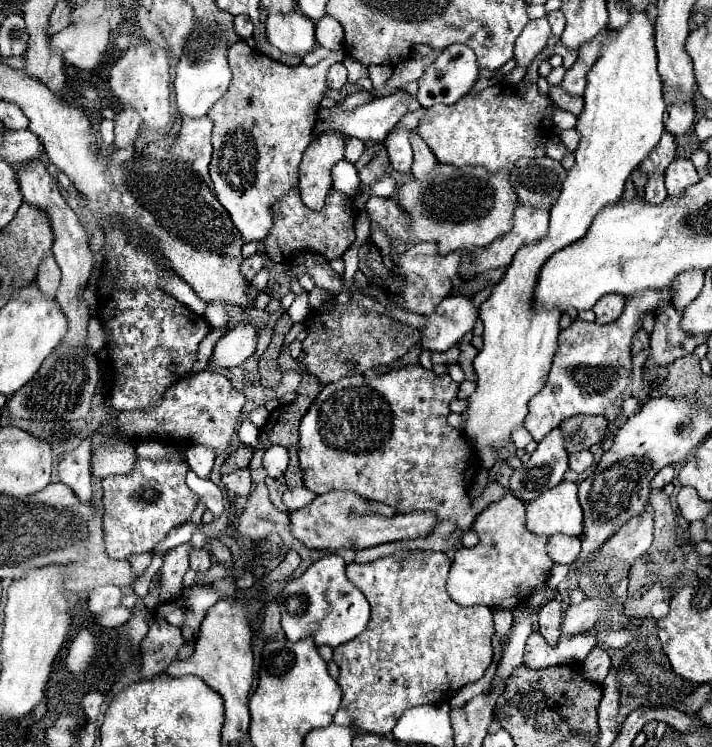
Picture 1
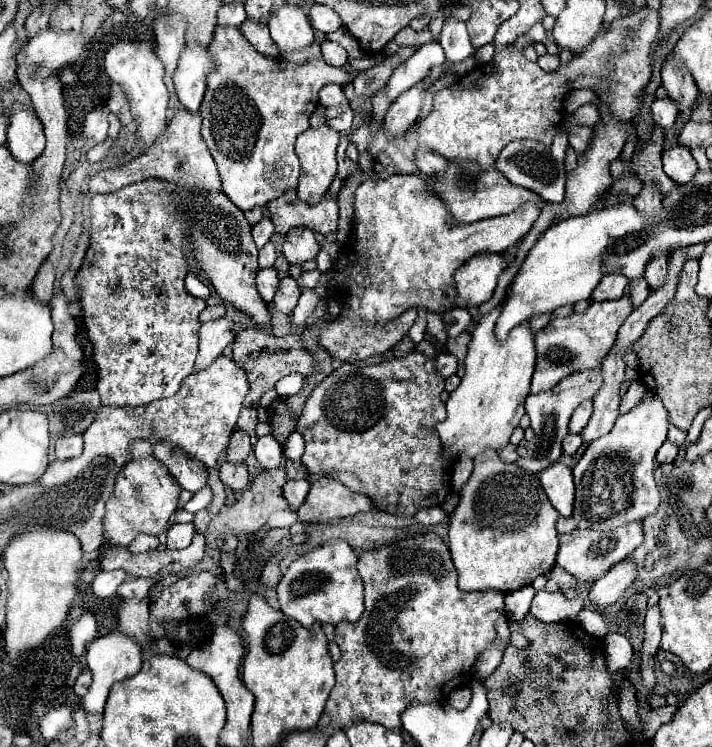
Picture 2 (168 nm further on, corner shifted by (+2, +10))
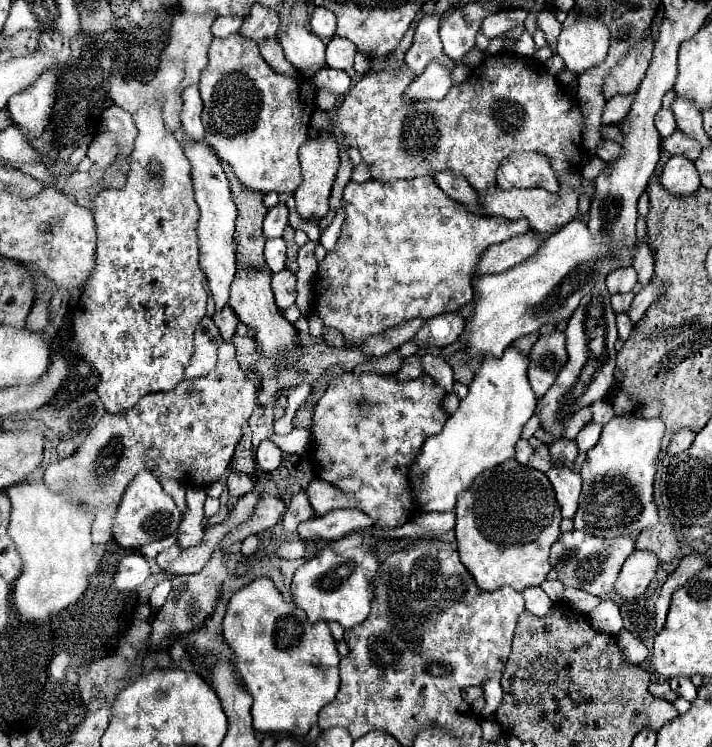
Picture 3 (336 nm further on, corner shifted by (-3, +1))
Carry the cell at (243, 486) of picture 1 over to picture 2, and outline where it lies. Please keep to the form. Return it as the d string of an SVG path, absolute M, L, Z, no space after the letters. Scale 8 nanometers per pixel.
M223 462L219 468L219 476L221 476L221 482L233 490L245 490L249 486L247 466L243 462L239 462L239 464Z

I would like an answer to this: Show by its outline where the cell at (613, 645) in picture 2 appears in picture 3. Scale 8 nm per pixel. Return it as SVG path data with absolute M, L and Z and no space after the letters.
M626 629L620 631L620 635L618 635L618 645L620 645L620 649L624 649L622 653L624 653L624 659L626 659L628 663L642 663L642 661L646 661L646 657L650 655L648 647L646 647L636 635L632 635L632 633L626 631Z

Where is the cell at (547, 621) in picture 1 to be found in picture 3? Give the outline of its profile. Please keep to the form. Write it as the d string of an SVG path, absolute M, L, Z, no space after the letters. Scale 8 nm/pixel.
M528 587L522 591L522 597L526 601L526 611L536 617L546 617L554 607L554 601L542 591L542 587Z

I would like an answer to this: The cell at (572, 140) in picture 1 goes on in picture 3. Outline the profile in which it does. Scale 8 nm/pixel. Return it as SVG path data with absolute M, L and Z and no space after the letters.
M628 93L628 95L620 95L620 97L608 99L606 107L604 107L604 113L602 113L602 123L604 125L616 125L616 123L620 123L628 115L630 105L634 101L634 95L636 93Z

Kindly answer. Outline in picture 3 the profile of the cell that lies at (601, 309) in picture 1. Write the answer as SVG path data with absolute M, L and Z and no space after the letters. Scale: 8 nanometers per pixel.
M632 265L628 267L620 267L616 271L612 271L608 277L606 277L606 285L608 285L608 291L614 295L614 293L628 293L632 291L632 287L636 285L636 271Z

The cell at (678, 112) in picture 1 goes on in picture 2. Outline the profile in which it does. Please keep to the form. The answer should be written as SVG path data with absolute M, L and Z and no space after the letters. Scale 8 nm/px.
M663 98L663 100L655 100L651 104L651 114L655 124L659 124L663 130L669 130L679 114L679 106L675 104L675 100L671 98Z

